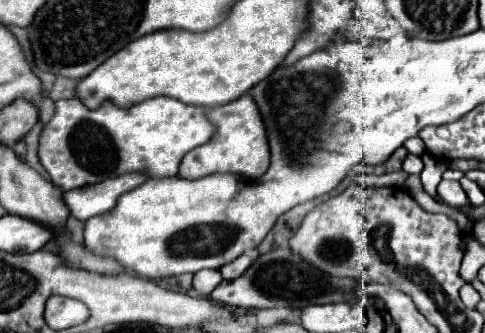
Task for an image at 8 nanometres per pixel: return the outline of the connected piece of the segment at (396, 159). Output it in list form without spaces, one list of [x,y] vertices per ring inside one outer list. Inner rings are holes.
[[[404,147],[396,149],[396,151],[390,155],[390,159],[384,163],[386,173],[390,173],[390,171],[400,171],[400,169],[402,169],[402,161],[404,161],[406,155],[408,155],[408,151],[406,151]]]

